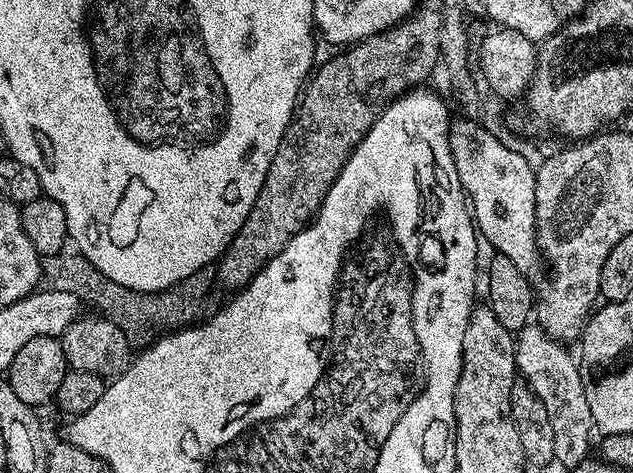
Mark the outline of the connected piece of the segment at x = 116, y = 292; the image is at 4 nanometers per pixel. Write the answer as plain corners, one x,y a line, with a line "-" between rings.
64,249
58,255
46,256
42,265
42,278
50,290
81,293
84,304
96,303
104,311
100,312
110,322
117,324
125,337
135,345
150,344
160,333
178,331
181,327
194,324
197,319
195,311
202,309
203,298
210,293
211,286
215,287
217,283
216,272
211,267
203,267
164,291
134,291
125,285
117,285
117,281
109,281
101,269
71,249

